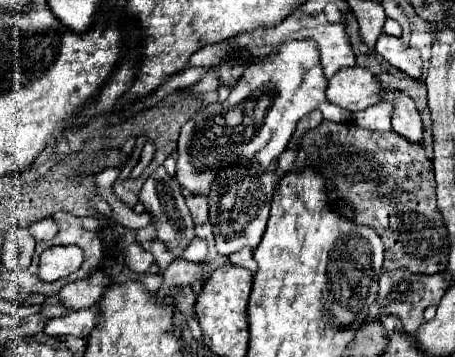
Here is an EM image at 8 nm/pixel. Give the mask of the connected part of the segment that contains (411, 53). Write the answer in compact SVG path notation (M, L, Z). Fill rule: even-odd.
M379 34L375 52L381 58L385 58L389 64L393 64L395 68L409 74L411 78L421 80L421 56L415 48L403 44L401 38L395 38L389 34Z

